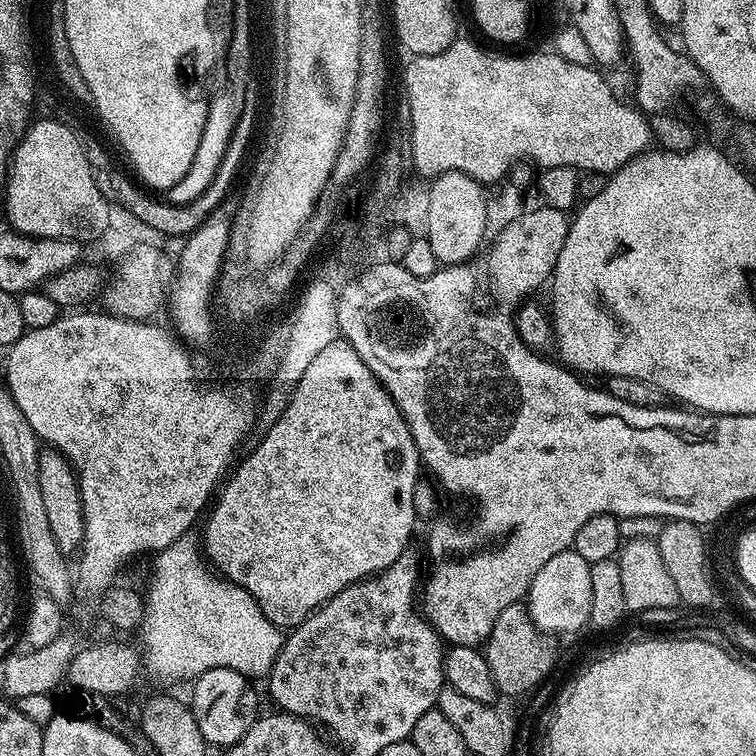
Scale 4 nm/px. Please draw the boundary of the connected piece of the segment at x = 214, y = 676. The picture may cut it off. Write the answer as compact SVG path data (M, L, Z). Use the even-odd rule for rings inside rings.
M229 668L206 670L201 676L195 677L191 685L190 707L198 722L198 730L202 730L205 745L217 744L217 749L223 750L237 744L250 730L252 723L258 719L256 692L252 689L252 684L249 677Z

